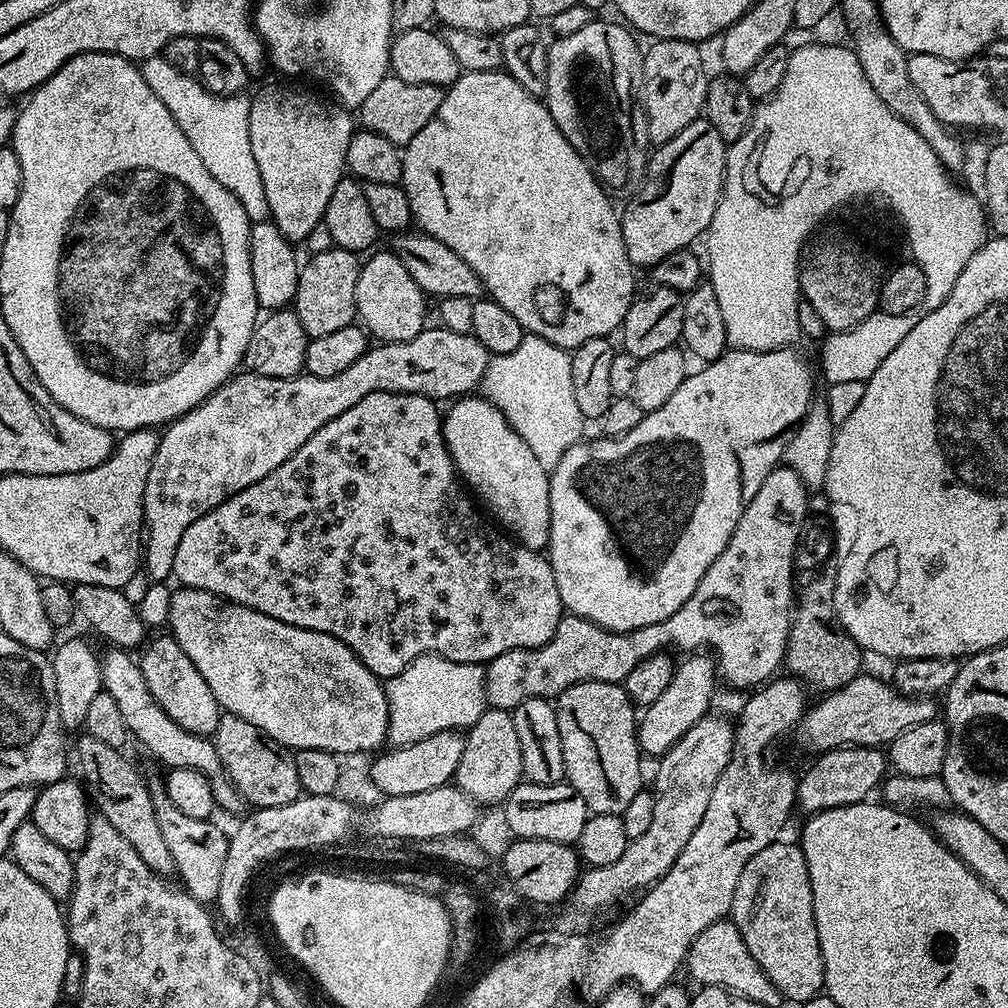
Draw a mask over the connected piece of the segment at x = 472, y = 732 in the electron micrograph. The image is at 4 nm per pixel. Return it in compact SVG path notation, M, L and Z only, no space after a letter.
M489 707L464 736L462 762L458 762L454 777L455 787L461 788L477 805L500 806L521 783L523 776L522 746L519 745L513 713L503 708Z

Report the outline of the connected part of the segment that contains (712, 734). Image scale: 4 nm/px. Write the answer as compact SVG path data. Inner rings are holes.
M709 714L703 716L672 749L659 757L656 768L656 788L652 792L654 798L654 818L650 827L639 838L629 840L626 854L614 862L614 866L588 868L581 871L580 879L572 890L571 903L585 908L588 912L596 912L599 908L608 908L616 904L627 892L639 893L661 880L674 866L678 854L682 854L682 846L690 842L690 834L698 830L698 822L706 815L706 805L710 802L710 794L714 794L714 785L722 778L722 770L726 770L726 762L730 762L734 728L720 716Z

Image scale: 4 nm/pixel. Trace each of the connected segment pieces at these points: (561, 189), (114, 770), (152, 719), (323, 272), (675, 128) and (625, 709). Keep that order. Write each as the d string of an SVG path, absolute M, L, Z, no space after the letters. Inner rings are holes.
M503 70L464 72L445 91L442 106L438 106L434 118L430 118L430 122L426 122L426 126L422 126L422 130L418 130L418 134L414 134L414 138L403 149L404 165L400 184L419 231L427 232L428 235L438 238L438 242L450 246L450 250L454 250L454 254L458 254L458 258L462 258L462 262L466 262L466 266L470 266L470 270L478 274L478 278L484 283L485 293L496 300L502 310L510 310L510 314L514 314L514 318L518 318L518 322L531 335L546 338L546 342L554 342L554 346L559 348L575 350L582 346L582 342L590 342L599 336L611 337L611 332L615 328L617 331L623 325L633 300L638 296L635 276L637 273L626 254L620 216L608 201L609 193L580 157L578 150L570 146L562 130L556 128L556 123L550 119L547 111L536 104L539 103L534 102L534 97L522 86L518 86L518 82L514 82L514 78Z
M87 734L81 737L78 742L78 760L82 772L80 776L95 807L96 804L98 806L99 815L106 818L114 830L130 842L130 846L138 851L138 856L146 866L160 876L171 877L176 871L174 858L163 841L145 777L142 778L139 770L124 756L125 753L121 749L110 747Z
M115 646L103 653L100 669L102 670L103 691L114 698L114 703L122 709L122 718L126 722L131 739L137 740L150 755L165 764L165 769L185 768L186 770L198 770L208 779L212 787L212 793L217 805L228 812L236 812L242 807L242 801L238 790L228 780L224 772L222 762L218 758L218 750L215 743L209 737L190 734L158 706L154 694L150 694L150 686L146 686L146 678L142 678L137 657L131 651Z
M335 246L307 258L300 266L294 311L308 337L322 338L322 334L334 334L334 330L342 330L357 319L356 291L362 260L357 253Z
M656 40L643 53L644 65L638 85L642 111L647 118L646 130L649 141L659 146L670 142L690 122L701 119L706 102L709 73L704 73L704 60L691 40Z
M587 680L567 688L555 701L554 707L558 734L561 736L564 775L567 783L571 784L572 789L584 799L589 813L623 816L634 794L642 791L643 784L640 783L644 780L644 772L640 769L640 760L642 761L640 743L636 741L637 705L633 704L626 694L623 683L611 684Z

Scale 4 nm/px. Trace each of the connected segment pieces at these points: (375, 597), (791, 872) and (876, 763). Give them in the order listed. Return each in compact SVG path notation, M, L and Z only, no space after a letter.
M372 392L362 398L362 402L350 406L346 414L338 414L338 418L326 422L326 426L322 426L322 430L318 430L318 434L314 434L302 450L286 458L278 470L266 474L266 478L254 482L254 486L246 486L246 490L202 514L198 522L190 522L190 526L186 526L174 553L172 576L177 580L175 583L185 588L206 590L234 604L245 604L247 608L270 614L270 618L278 618L290 626L330 634L350 646L356 657L384 682L406 670L414 658L428 653L463 664L487 665L488 661L498 658L498 654L519 648L541 648L548 644L566 612L558 594L558 582L554 582L554 570L539 551L525 548L507 535L499 536L480 521L472 505L473 497L467 491L460 492L462 481L444 441L441 409L436 408L439 408L437 401L428 400L425 396Z
M777 842L758 850L742 870L734 890L730 919L735 924L746 950L758 966L774 982L785 1001L813 1000L824 986L824 963L818 942L818 926L814 918L814 894L806 866L803 847L799 843Z
M847 744L845 748L832 748L829 752L819 753L804 776L799 777L796 785L796 803L804 814L825 812L831 808L841 808L851 804L863 804L872 791L881 787L889 771L887 755L880 748L867 748Z

